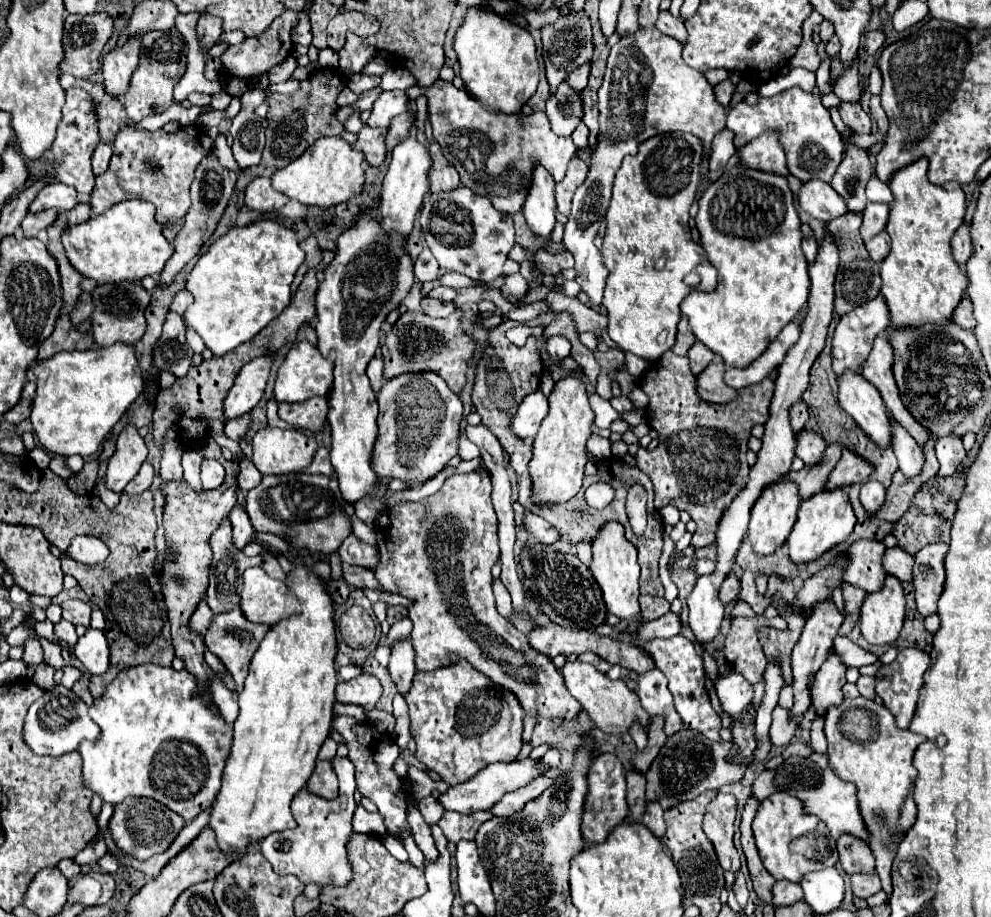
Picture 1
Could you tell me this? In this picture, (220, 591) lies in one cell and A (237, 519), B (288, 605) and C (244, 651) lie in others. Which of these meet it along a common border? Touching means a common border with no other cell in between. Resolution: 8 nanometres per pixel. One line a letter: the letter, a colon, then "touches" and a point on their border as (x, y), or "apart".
A: touches (231, 535)
B: touches (241, 584)
C: touches (226, 610)

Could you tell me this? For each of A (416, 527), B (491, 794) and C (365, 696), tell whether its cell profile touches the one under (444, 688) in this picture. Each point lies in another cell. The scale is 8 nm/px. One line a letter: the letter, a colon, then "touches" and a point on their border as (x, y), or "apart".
A: touches (482, 673)
B: touches (483, 769)
C: apart

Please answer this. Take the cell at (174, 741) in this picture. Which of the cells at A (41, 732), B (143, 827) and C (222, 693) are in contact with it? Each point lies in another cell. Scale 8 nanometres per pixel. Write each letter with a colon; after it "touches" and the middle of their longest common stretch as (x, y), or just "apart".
A: touches (98, 727)
B: touches (158, 801)
C: touches (220, 714)

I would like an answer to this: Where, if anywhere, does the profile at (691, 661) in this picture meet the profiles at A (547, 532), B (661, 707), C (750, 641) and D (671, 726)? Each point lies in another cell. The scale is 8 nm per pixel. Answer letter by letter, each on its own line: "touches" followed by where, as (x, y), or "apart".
A: apart
B: touches (667, 684)
C: apart
D: touches (679, 715)

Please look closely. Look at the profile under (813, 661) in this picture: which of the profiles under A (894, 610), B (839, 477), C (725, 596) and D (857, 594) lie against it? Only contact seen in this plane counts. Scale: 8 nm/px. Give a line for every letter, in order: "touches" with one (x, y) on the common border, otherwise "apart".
A: apart
B: apart
C: apart
D: touches (841, 625)

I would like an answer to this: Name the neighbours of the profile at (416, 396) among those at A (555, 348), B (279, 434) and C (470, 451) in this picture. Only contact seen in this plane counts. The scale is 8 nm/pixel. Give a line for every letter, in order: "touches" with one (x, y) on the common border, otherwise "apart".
A: apart
B: apart
C: touches (458, 444)

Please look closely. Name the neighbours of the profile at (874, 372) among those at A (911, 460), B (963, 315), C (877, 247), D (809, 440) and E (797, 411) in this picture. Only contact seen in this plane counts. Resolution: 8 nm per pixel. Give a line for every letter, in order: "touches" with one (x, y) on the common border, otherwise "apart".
A: touches (907, 431)
B: apart
C: apart
D: apart
E: apart

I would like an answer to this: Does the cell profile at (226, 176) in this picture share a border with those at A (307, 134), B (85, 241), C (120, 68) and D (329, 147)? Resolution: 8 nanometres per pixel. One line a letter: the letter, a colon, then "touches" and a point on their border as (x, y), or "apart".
A: touches (225, 211)
B: touches (167, 261)
C: apart
D: apart

